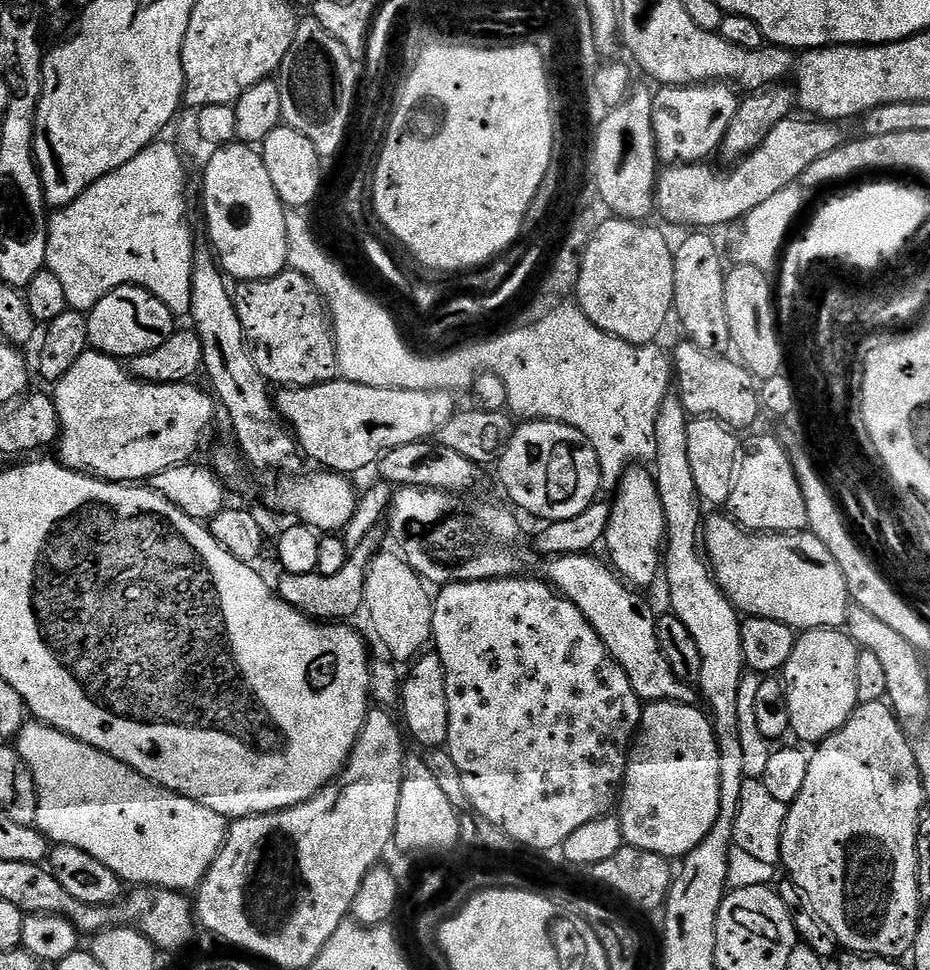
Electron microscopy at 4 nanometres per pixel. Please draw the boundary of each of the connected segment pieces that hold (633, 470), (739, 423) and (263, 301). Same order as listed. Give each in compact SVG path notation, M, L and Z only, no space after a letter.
M629 466L625 470L614 491L616 500L611 501L610 522L602 541L603 547L608 547L607 559L611 567L629 585L640 590L650 587L656 575L661 575L662 545L668 530L655 475L646 469L644 466Z
M685 339L683 343L677 346L676 353L671 353L670 359L671 367L674 369L674 388L689 417L719 420L733 430L741 430L740 428L750 427L759 416L762 416L758 381L749 374L743 364L735 359L727 360L729 357L719 352L702 350L702 346L698 346L693 340Z
M285 270L269 280L245 280L235 285L234 299L236 302L236 309L238 310L238 318L242 322L244 338L248 341L248 349L252 351L254 362L258 366L260 373L264 375L265 380L271 382L273 385L283 386L285 388L309 388L315 384L330 382L331 380L337 379L338 365L336 363L336 336L332 333L332 322L324 299L320 296L320 291L315 288L305 276L291 270Z

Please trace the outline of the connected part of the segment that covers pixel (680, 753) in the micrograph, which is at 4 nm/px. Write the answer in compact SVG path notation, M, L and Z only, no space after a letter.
M652 702L641 711L640 727L628 754L628 769L624 775L622 791L618 797L618 819L622 826L625 845L641 848L642 850L650 850L654 854L662 854L669 858L683 858L699 846L702 838L706 838L706 834L710 834L714 822L720 817L720 779L718 778L720 751L716 745L716 733L712 731L711 719L703 711L700 713L698 709L699 707L690 704Z

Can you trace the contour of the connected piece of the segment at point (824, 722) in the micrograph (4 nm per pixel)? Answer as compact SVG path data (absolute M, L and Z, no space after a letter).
M809 628L796 637L794 654L782 670L790 702L791 735L805 745L833 736L850 719L858 705L858 658L861 649L840 628Z

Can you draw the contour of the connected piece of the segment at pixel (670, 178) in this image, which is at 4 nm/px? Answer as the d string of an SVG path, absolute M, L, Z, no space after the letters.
M819 118L796 119L778 122L778 126L766 134L766 142L762 142L758 150L729 167L732 169L721 176L716 176L708 162L665 167L656 182L655 211L661 212L672 224L689 224L692 230L713 230L719 224L743 221L748 213L760 208L762 202L774 198L776 192L793 187L818 158L830 154L830 150L838 150L838 146L845 143L846 135L839 123Z

